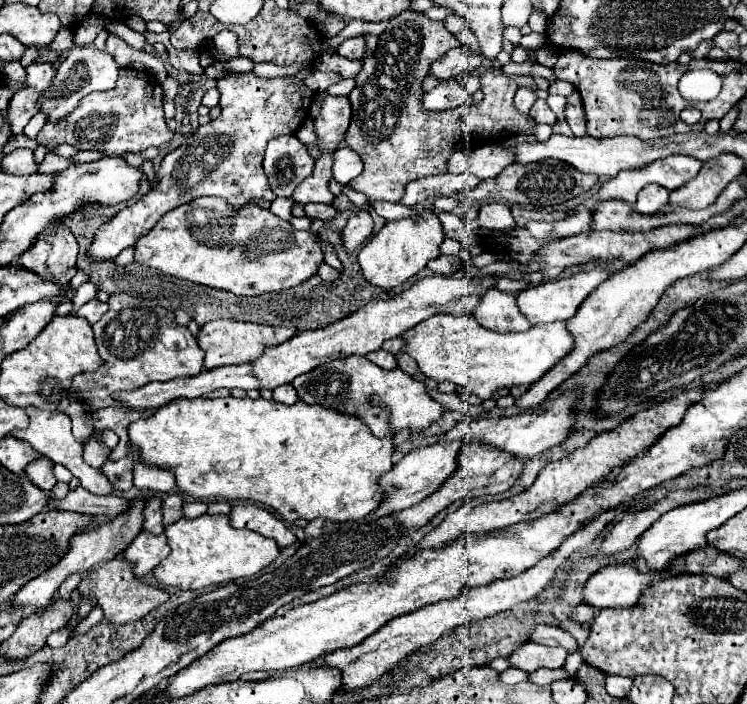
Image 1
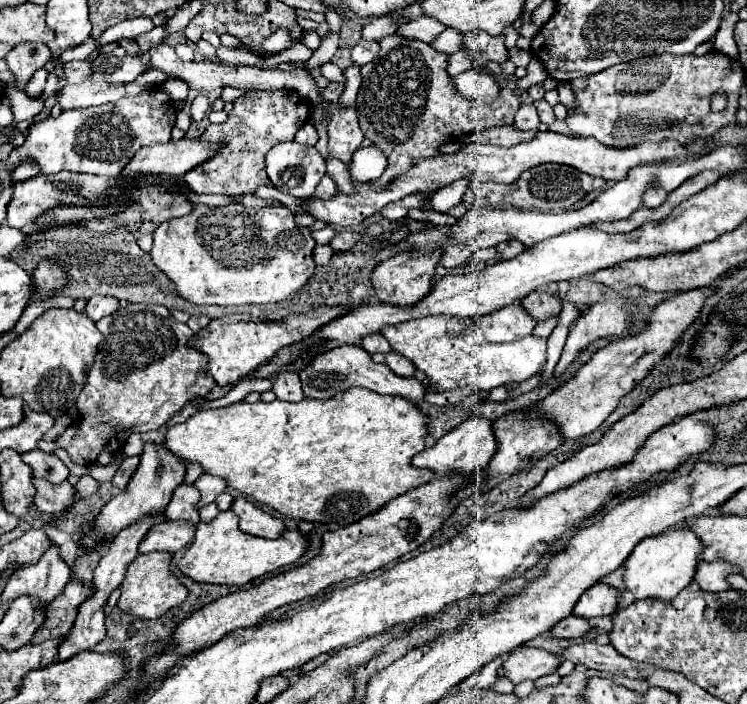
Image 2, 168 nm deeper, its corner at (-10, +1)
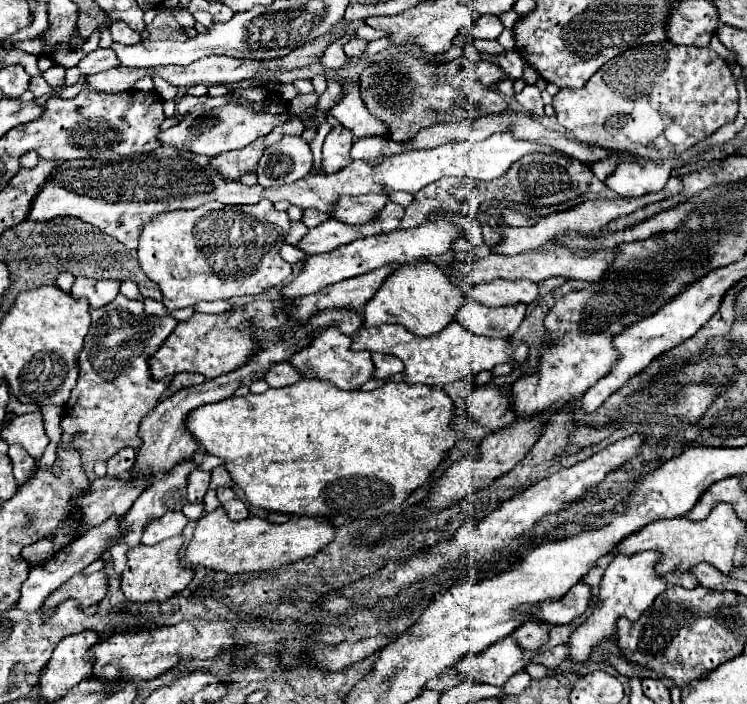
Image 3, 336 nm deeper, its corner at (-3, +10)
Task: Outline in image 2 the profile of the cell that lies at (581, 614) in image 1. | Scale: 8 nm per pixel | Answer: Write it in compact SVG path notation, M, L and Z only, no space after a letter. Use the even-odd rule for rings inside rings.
M571 615L563 621L559 621L559 625L555 625L551 629L551 633L557 637L563 637L563 639L577 639L577 637L583 637L589 629L591 629L589 619L579 617L579 615Z

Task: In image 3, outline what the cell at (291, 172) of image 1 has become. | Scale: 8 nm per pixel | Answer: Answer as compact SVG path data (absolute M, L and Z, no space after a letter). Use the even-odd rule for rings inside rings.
M284 136L272 148L266 148L264 156L258 160L258 184L260 186L280 186L292 184L312 168L310 146L300 136Z

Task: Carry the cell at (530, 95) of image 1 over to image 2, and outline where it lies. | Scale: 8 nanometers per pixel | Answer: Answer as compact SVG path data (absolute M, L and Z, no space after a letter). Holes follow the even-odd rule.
M523 103L517 111L517 117L515 117L515 123L513 123L517 129L523 129L523 131L529 131L529 129L539 129L541 127L541 121L539 121L539 115L537 115L537 109L533 103Z

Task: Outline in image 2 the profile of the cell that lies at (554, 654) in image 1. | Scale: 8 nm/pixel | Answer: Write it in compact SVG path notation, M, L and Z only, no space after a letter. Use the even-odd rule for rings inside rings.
M519 647L509 653L499 669L499 677L507 677L513 683L521 683L525 679L537 679L541 675L555 673L561 665L561 657L557 653L545 649Z

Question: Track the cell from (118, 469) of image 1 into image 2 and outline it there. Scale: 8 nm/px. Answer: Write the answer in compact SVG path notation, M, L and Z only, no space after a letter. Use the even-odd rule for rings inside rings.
M133 455L133 457L127 457L127 459L123 459L111 483L113 483L115 487L119 487L119 489L125 489L125 487L129 485L131 477L133 477L133 473L135 473L137 465L139 465L139 459L141 459L139 455Z

